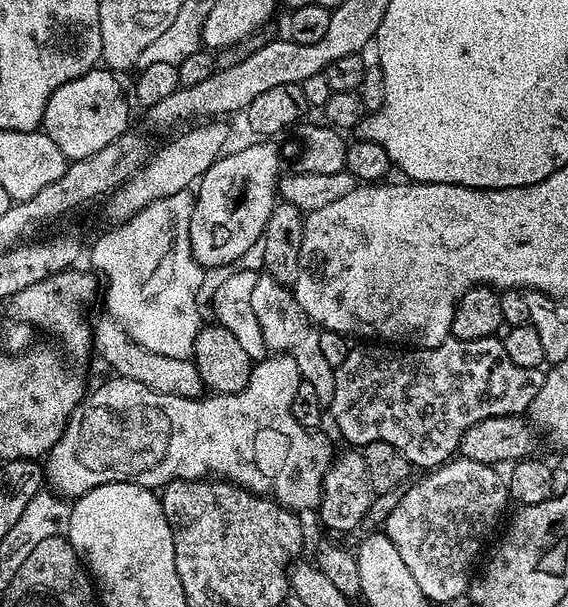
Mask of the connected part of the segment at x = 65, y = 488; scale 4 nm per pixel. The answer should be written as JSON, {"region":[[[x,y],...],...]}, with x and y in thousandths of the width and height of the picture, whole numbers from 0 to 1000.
{"region":[[[482,582],[474,588],[449,596],[440,606],[440,626],[423,647],[414,651],[386,651],[382,647],[364,649],[352,657],[326,657],[308,651],[283,651],[254,634],[246,628],[225,628],[194,621],[188,631],[180,631],[173,639],[160,643],[146,656],[144,664],[127,680],[106,727],[77,756],[77,783],[97,811],[109,819],[136,819],[169,806],[176,799],[197,799],[199,796],[238,796],[248,802],[266,806],[283,806],[305,789],[361,789],[364,786],[382,786],[393,792],[419,797],[421,802],[431,802],[435,809],[445,809],[449,815],[467,815],[470,822],[482,824],[495,835],[507,837],[519,845],[532,842],[551,843],[558,837],[560,827],[567,824],[567,794],[574,784],[574,774],[581,771],[583,761],[592,748],[590,738],[581,738],[581,730],[565,713],[555,713],[551,708],[539,708],[523,697],[514,684],[514,657],[521,649],[523,636],[532,629],[532,618],[521,608],[521,595],[516,583]]]}

